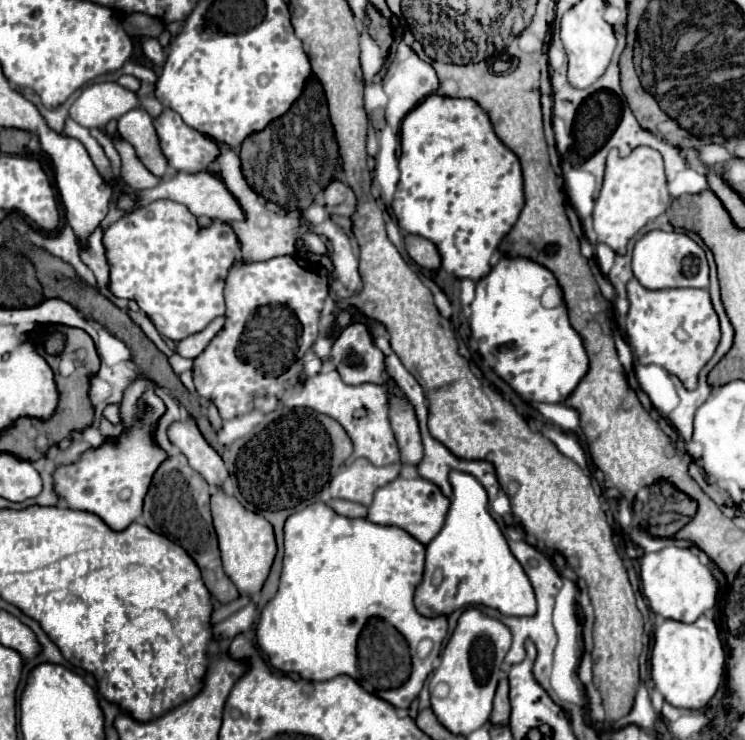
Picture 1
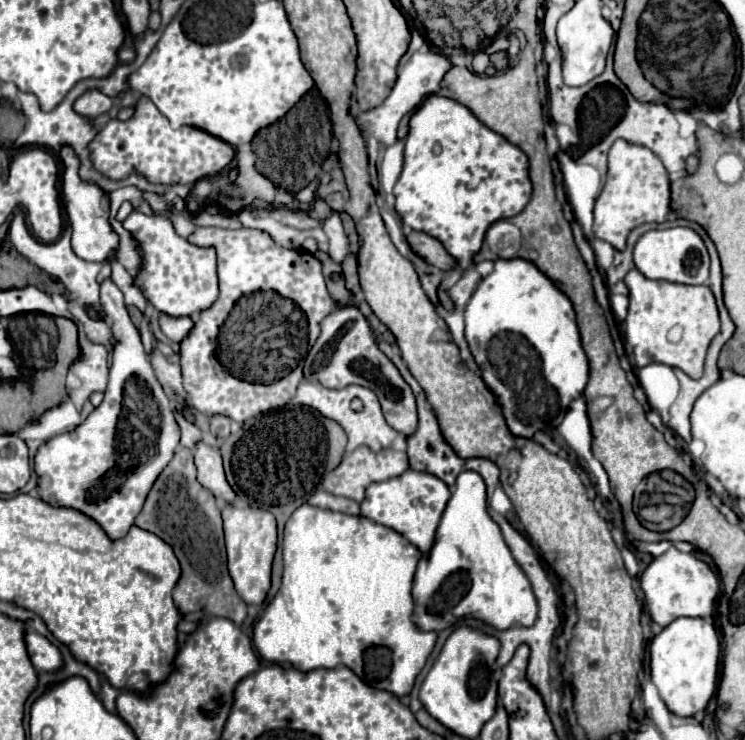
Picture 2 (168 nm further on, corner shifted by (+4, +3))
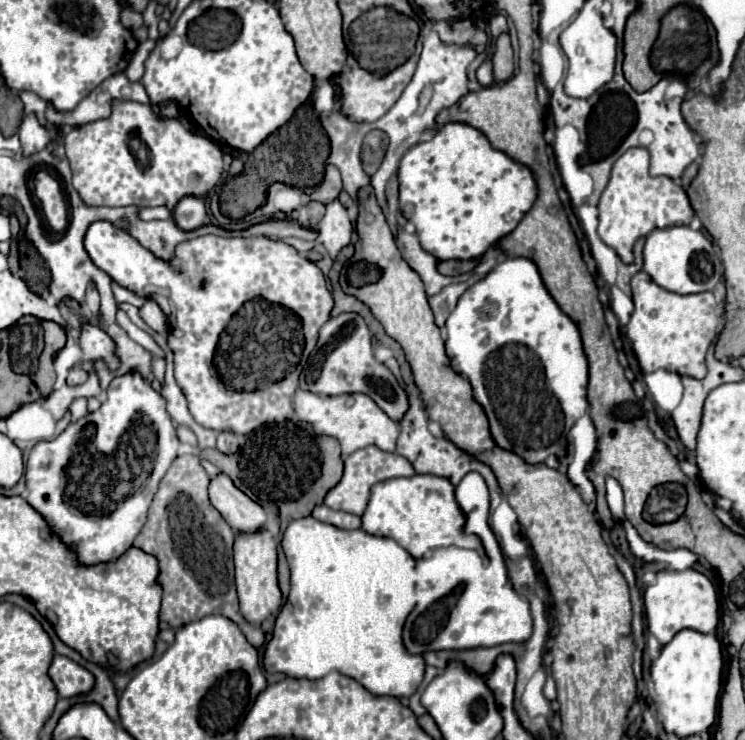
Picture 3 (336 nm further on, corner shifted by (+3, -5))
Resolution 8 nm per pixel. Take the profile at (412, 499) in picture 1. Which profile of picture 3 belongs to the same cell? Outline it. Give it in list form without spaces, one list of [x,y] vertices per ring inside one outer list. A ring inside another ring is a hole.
[[[440,476],[392,478],[372,488],[368,508],[362,516],[362,530],[372,536],[392,538],[414,558],[428,558],[434,548],[456,544],[460,548],[482,548],[478,536],[466,536],[466,516],[456,504],[454,486]]]

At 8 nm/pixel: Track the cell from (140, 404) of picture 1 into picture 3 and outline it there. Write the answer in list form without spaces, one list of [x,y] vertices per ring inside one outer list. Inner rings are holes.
[[[138,372],[114,378],[108,400],[88,416],[70,424],[54,440],[38,442],[26,462],[26,502],[48,522],[50,530],[76,552],[80,564],[102,564],[122,556],[146,524],[148,508],[158,484],[178,456],[178,436],[166,412],[166,400]]]

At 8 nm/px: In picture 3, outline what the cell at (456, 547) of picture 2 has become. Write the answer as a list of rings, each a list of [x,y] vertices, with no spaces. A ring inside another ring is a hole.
[[[470,472],[460,480],[460,484],[456,486],[456,502],[466,514],[466,532],[480,536],[484,552],[450,546],[450,548],[436,548],[434,556],[426,560],[416,560],[416,568],[414,568],[416,570],[416,606],[408,614],[404,632],[402,632],[404,648],[410,654],[424,654],[424,652],[438,652],[438,650],[492,648],[492,646],[506,644],[506,642],[528,640],[532,632],[532,616],[530,616],[528,600],[512,588],[508,580],[508,572],[506,572],[504,554],[500,550],[500,544],[494,532],[490,530],[488,488],[482,476],[478,476],[478,472]]]

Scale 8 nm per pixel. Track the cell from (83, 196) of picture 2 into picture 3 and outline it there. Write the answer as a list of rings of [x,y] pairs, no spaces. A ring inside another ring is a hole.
[[[94,222],[86,232],[84,246],[86,246],[86,252],[90,254],[92,262],[100,270],[104,270],[116,284],[132,290],[136,296],[142,296],[142,298],[148,298],[148,300],[152,298],[162,308],[162,312],[166,316],[166,324],[170,328],[166,338],[168,338],[170,350],[174,352],[174,376],[176,376],[176,382],[178,382],[178,386],[182,388],[182,392],[188,400],[190,414],[194,416],[194,420],[198,424],[202,424],[204,428],[212,428],[216,432],[228,430],[228,432],[234,432],[234,434],[248,434],[248,432],[252,432],[254,428],[258,428],[262,424],[274,424],[274,422],[280,424],[280,422],[286,422],[286,420],[292,418],[294,408],[290,404],[290,398],[292,398],[294,390],[298,388],[298,376],[302,372],[302,366],[306,364],[308,354],[316,346],[320,326],[330,318],[330,310],[332,310],[332,294],[326,288],[326,278],[312,260],[300,256],[296,252],[296,248],[292,248],[284,242],[278,242],[278,240],[264,238],[264,236],[222,238],[222,236],[212,236],[212,234],[200,236],[200,238],[194,238],[194,240],[186,240],[186,242],[176,246],[176,254],[174,254],[172,260],[160,260],[150,250],[146,250],[142,244],[138,244],[138,240],[134,236],[130,236],[122,228],[116,228],[110,222]]]

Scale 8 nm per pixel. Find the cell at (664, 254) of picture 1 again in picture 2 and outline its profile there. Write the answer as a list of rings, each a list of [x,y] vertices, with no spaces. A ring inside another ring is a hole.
[[[663,228],[645,232],[633,250],[635,268],[651,280],[667,280],[679,284],[707,284],[709,280],[709,254],[701,236],[691,228]]]

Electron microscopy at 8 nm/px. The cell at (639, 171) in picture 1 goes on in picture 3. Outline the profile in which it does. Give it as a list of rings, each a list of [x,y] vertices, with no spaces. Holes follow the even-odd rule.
[[[630,148],[622,154],[614,168],[606,190],[598,202],[600,224],[598,236],[616,250],[624,264],[634,260],[632,246],[638,238],[650,234],[654,228],[666,226],[684,226],[694,218],[694,210],[690,206],[688,194],[682,186],[674,184],[668,176],[650,176],[648,174],[648,150],[646,148]]]

